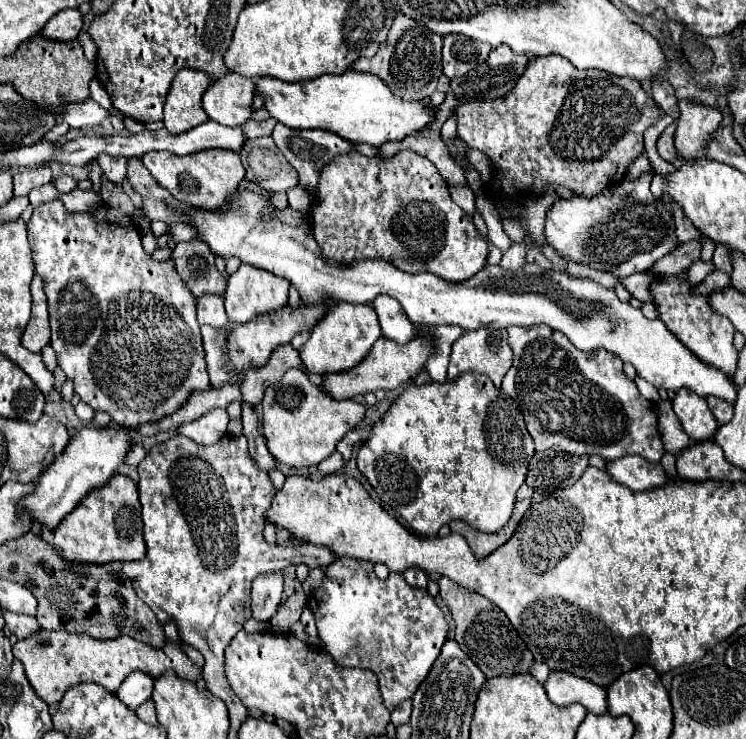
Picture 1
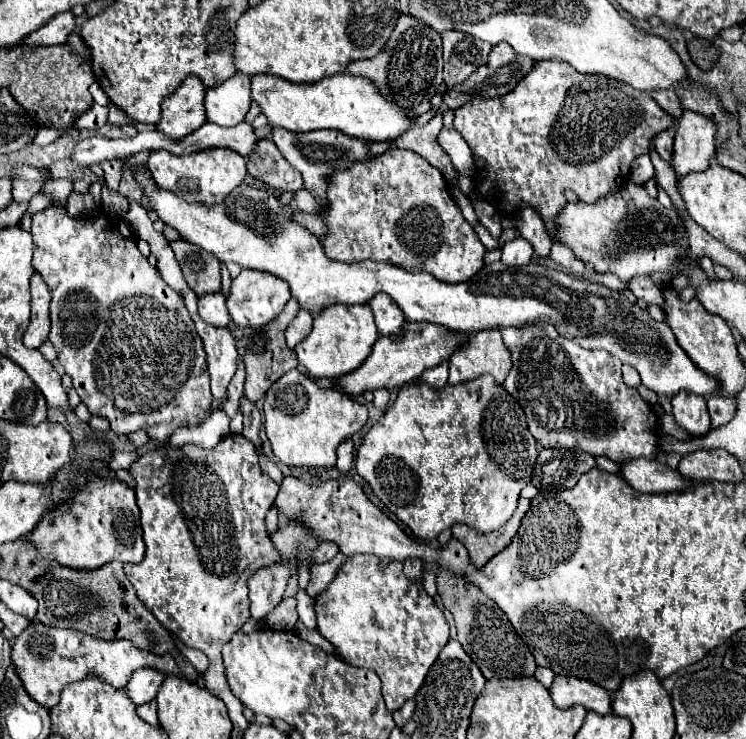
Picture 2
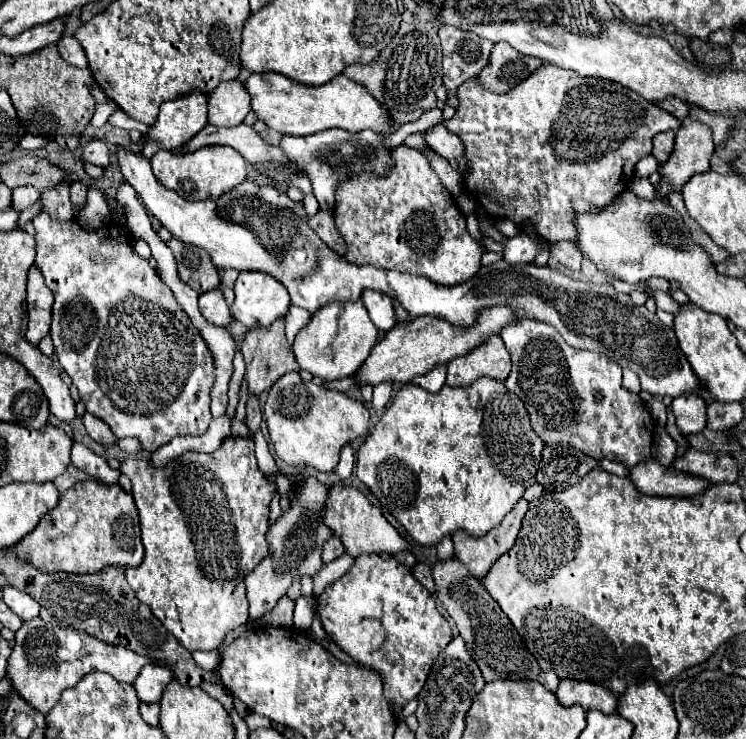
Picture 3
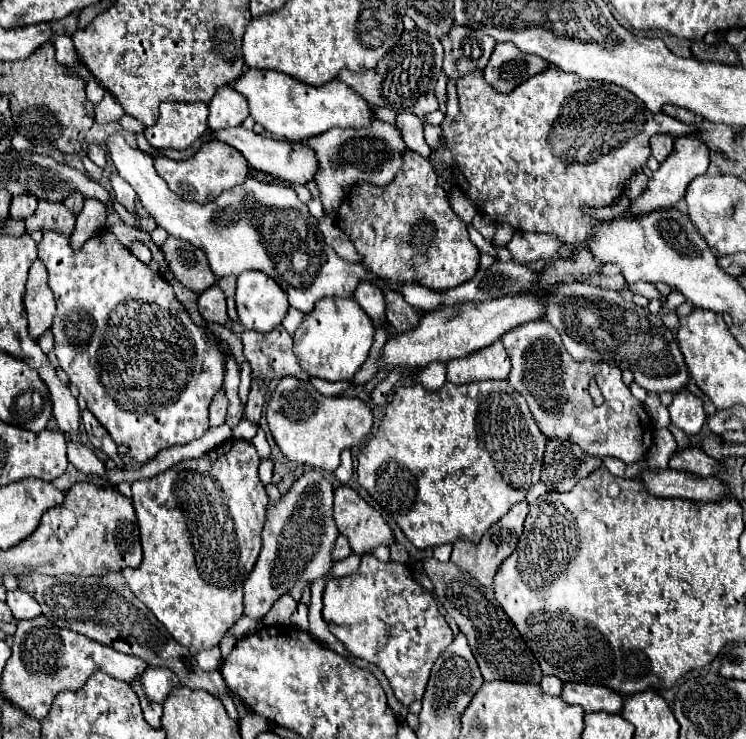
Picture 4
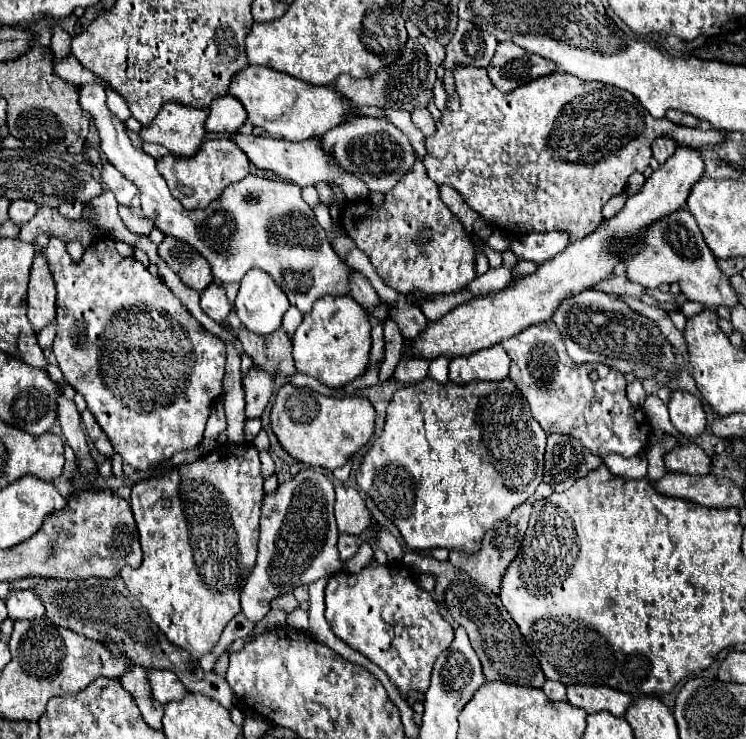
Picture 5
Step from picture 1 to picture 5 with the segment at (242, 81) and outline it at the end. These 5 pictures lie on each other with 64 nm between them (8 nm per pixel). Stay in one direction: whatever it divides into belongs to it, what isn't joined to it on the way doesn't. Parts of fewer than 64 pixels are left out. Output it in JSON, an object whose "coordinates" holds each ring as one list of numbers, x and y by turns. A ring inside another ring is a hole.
{"coordinates":[[224,94,224,96,218,96,214,104,210,104,206,130,218,132,218,134,232,134,244,124,246,118,248,116,242,102,238,102,230,94]]}

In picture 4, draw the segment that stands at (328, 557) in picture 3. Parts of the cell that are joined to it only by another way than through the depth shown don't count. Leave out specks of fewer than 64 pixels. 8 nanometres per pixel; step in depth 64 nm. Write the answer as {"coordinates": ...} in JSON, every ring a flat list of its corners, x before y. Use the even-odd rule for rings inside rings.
{"coordinates":[[340,534,338,538,336,538,334,548,332,548,332,556,334,556,334,560,344,560,344,558,350,556,350,554,352,554,352,550,350,550,350,546,348,546,348,538]]}

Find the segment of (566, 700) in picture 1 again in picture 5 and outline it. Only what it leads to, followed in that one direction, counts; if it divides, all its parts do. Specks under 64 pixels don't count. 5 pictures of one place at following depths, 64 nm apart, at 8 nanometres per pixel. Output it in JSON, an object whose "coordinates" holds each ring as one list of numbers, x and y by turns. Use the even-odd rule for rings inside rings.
{"coordinates":[[586,684,566,686,566,698,572,706,584,708,588,714,606,710,618,718,624,716,626,706,632,702,632,698,620,690,606,686,586,686]]}

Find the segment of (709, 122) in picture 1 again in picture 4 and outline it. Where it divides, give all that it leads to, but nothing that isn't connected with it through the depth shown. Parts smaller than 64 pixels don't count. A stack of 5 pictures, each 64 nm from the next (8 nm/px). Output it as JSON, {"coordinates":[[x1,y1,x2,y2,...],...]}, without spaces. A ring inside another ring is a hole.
{"coordinates":[[680,136,680,138,676,138,672,154,666,158,666,162,660,164,660,168,648,180,646,192,630,204,630,212,636,216,636,214,642,214,642,212,652,212,652,210,678,206,678,202,686,194,686,188,688,188,690,180,694,180,694,176,702,176,708,170,708,164,710,164,710,150,702,142,700,136]]}

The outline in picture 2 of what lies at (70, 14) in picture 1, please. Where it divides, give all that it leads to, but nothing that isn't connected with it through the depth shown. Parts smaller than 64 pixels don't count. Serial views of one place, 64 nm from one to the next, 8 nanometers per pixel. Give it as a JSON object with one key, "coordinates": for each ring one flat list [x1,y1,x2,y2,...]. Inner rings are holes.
{"coordinates":[[62,12,62,14,54,16,54,20,50,20,40,30,32,32,30,36,26,36,24,42,30,44,30,46,64,44,68,40,68,36,74,32,74,28,76,28,76,16,74,16,74,12]]}

